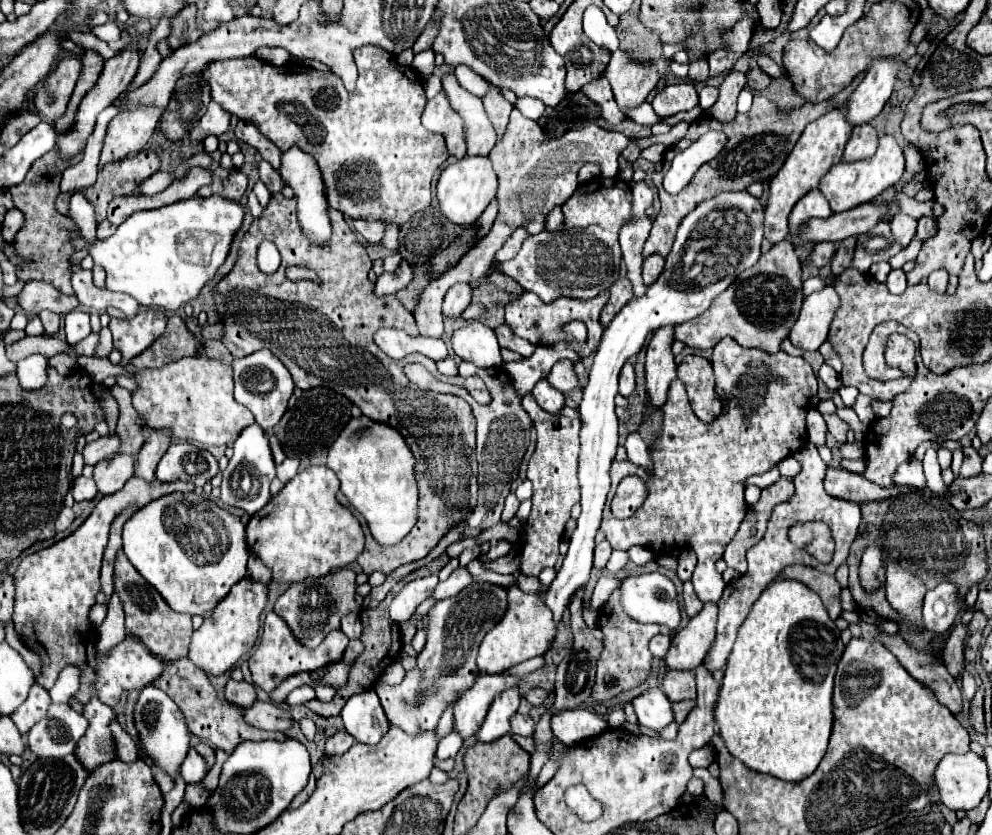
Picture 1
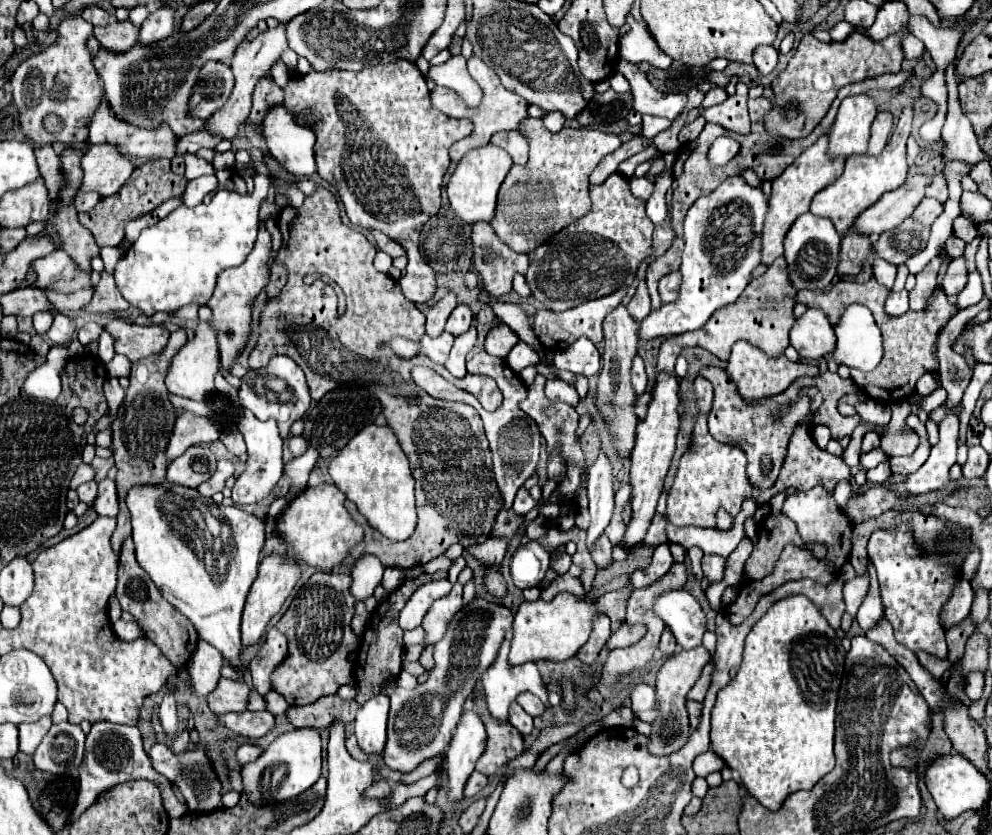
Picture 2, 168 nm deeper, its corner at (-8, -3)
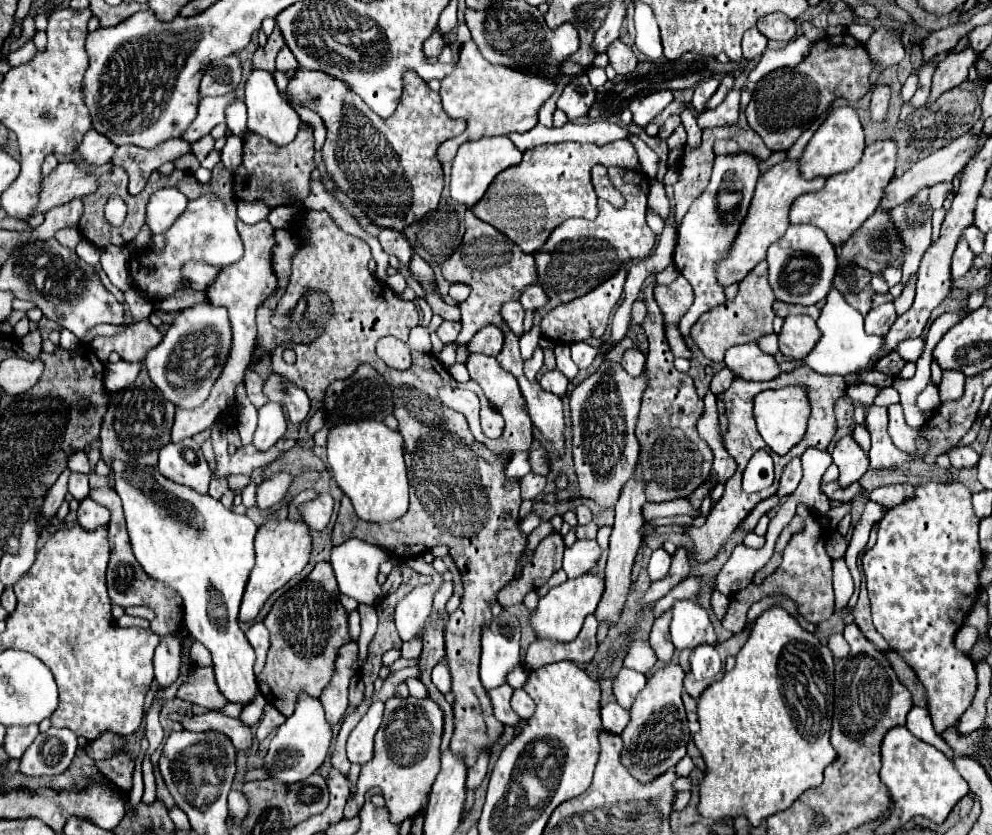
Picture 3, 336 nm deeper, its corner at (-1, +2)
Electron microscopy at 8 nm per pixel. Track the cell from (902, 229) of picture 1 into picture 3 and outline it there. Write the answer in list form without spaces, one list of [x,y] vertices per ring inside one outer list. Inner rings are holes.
[[[943,182],[943,184],[935,184],[929,192],[929,204],[931,208],[941,208],[943,200],[947,198],[947,194],[953,192],[953,184],[951,182]]]

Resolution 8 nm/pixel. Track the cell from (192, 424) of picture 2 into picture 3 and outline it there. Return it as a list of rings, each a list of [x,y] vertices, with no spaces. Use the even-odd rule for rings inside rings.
[[[237,220],[237,232],[243,240],[245,246],[245,254],[239,262],[223,268],[217,276],[217,280],[207,288],[207,296],[209,302],[215,306],[225,306],[229,310],[229,318],[231,318],[231,328],[233,328],[233,348],[231,348],[231,356],[223,368],[223,374],[219,376],[219,380],[215,382],[215,388],[211,390],[211,396],[193,410],[185,410],[185,408],[177,408],[175,412],[175,424],[173,424],[173,432],[171,432],[171,442],[179,442],[185,440],[189,436],[195,436],[197,432],[209,428],[217,416],[221,414],[221,410],[225,406],[231,406],[235,400],[235,388],[239,382],[243,382],[243,374],[249,366],[251,354],[253,354],[253,346],[255,346],[255,336],[257,336],[257,326],[255,326],[255,312],[259,308],[259,304],[263,304],[275,290],[277,290],[277,276],[273,272],[271,266],[271,252],[275,246],[275,238],[273,238],[273,228],[267,220],[261,220],[253,226]]]

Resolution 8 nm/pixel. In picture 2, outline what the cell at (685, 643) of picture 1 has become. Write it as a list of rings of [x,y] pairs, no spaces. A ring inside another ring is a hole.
[[[698,645],[690,651],[678,649],[674,655],[668,657],[668,661],[662,665],[656,677],[656,693],[658,693],[658,703],[662,709],[662,715],[658,721],[652,723],[652,735],[650,735],[650,753],[654,755],[668,755],[680,749],[682,743],[686,743],[686,737],[690,735],[690,725],[688,725],[688,713],[686,713],[686,693],[692,689],[694,681],[700,677],[704,665],[710,661],[710,653],[704,645]]]

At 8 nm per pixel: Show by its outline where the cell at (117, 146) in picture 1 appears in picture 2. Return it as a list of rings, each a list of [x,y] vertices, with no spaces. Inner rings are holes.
[[[92,145],[82,159],[84,181],[82,189],[94,189],[102,197],[114,195],[132,175],[132,159],[126,157],[118,145]]]

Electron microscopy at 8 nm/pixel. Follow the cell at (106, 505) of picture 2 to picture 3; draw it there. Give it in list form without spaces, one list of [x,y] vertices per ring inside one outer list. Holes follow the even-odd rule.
[[[85,498],[77,510],[77,522],[83,530],[93,532],[93,530],[109,524],[109,512],[107,512],[107,508],[95,504],[91,498]]]

